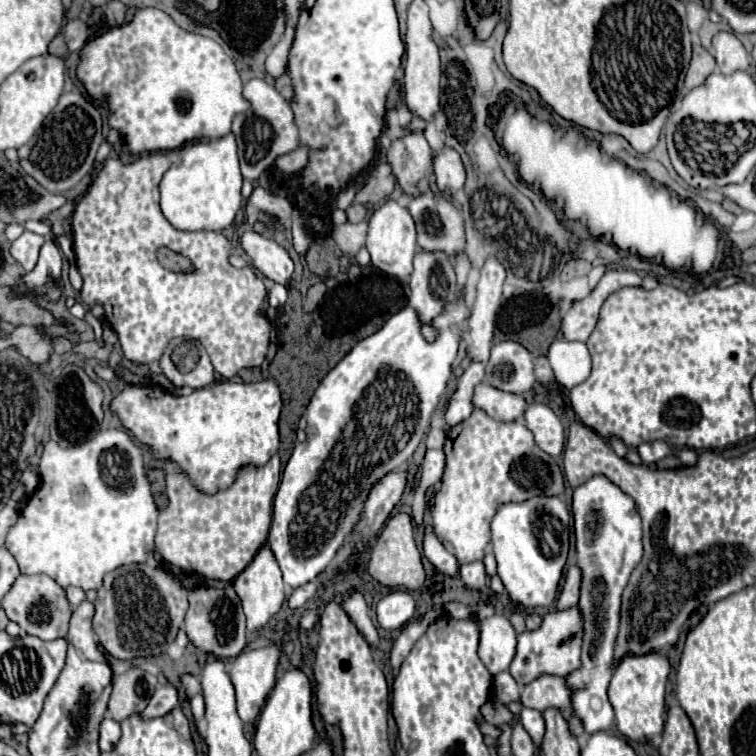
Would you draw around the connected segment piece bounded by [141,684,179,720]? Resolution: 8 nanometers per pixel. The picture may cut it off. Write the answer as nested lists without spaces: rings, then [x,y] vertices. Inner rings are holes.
[[[167,684],[167,686],[161,686],[157,688],[155,696],[151,696],[147,708],[141,712],[143,718],[157,718],[157,716],[165,716],[169,714],[175,706],[179,704],[179,694],[177,694],[177,688]]]

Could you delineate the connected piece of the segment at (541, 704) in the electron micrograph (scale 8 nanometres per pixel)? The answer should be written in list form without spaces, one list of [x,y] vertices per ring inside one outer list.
[[[539,676],[535,684],[527,684],[523,688],[521,702],[523,706],[535,708],[535,710],[547,710],[547,708],[559,710],[565,716],[569,724],[569,732],[575,738],[579,738],[585,732],[583,724],[579,722],[571,706],[571,688],[567,680],[561,676]]]

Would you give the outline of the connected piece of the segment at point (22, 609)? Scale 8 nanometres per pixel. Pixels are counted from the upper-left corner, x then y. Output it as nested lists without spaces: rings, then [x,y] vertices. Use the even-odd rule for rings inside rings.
[[[19,576],[7,596],[3,598],[3,608],[9,616],[9,620],[17,622],[27,634],[39,636],[41,640],[55,640],[67,636],[67,626],[71,618],[71,604],[65,598],[65,590],[51,580],[49,576]]]

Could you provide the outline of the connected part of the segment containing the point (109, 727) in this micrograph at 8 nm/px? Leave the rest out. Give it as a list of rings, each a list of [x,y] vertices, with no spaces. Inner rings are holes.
[[[103,718],[101,730],[99,730],[99,748],[101,748],[103,752],[111,750],[111,748],[119,742],[119,736],[121,736],[119,722],[115,722],[115,720],[111,720],[111,718]]]

